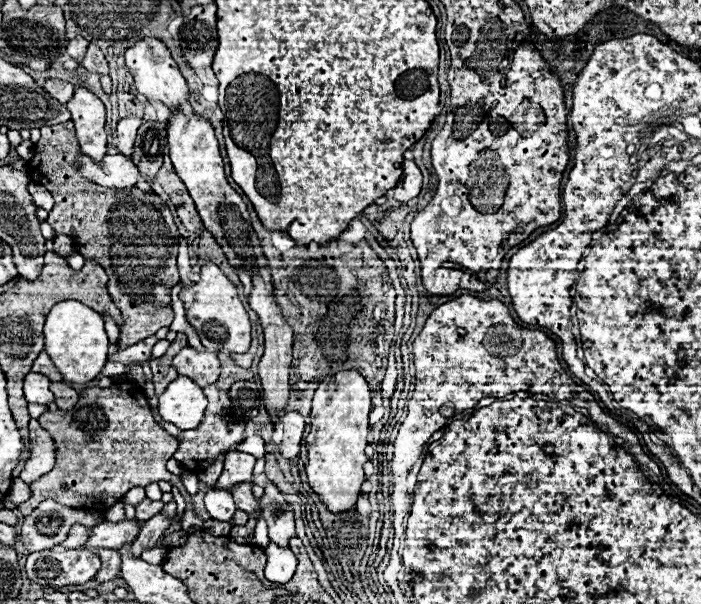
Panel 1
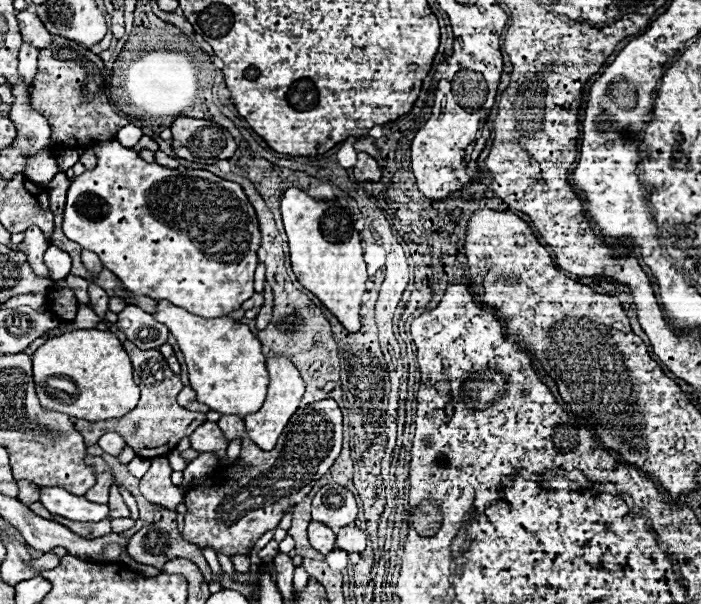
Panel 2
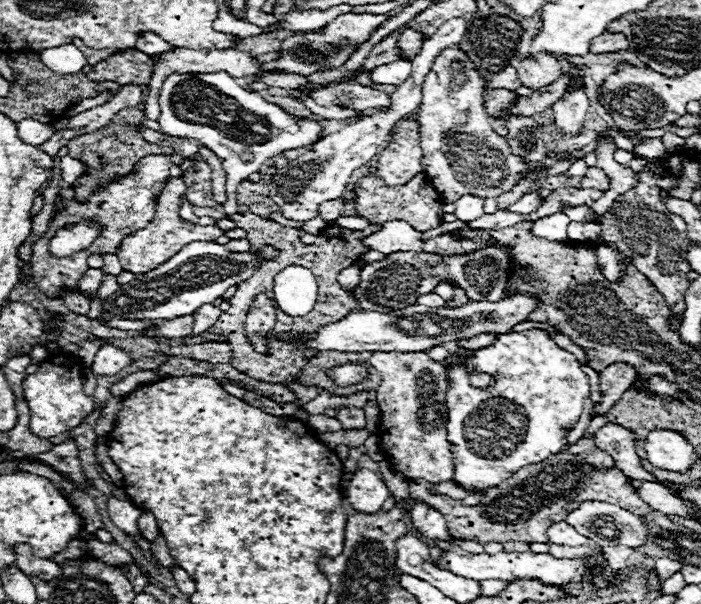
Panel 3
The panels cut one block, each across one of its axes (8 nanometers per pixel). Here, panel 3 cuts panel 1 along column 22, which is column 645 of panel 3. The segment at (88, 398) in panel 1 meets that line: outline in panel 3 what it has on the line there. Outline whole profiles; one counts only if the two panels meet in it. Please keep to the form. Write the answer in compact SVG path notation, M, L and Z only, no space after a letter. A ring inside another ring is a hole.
M558 452L546 462L538 462L534 466L522 466L512 478L502 482L496 488L490 488L480 506L464 506L456 502L450 496L432 492L432 484L426 480L410 482L408 486L410 496L416 502L426 502L434 510L438 510L450 528L450 534L460 540L476 540L480 544L486 542L510 542L510 540L522 540L522 542L548 542L546 530L554 522L560 522L570 514L574 508L578 508L586 500L600 500L618 504L634 514L648 514L652 508L640 500L636 488L632 486L630 478L616 466L608 470L596 470L590 466L584 458Z

